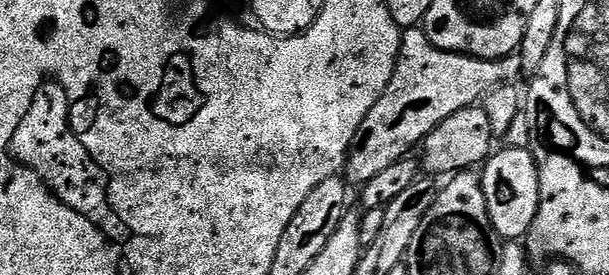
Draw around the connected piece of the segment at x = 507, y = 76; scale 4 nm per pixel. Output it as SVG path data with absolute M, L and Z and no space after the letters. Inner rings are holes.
M421 28L405 30L402 34L398 62L392 79L384 95L380 95L376 107L372 107L364 123L360 123L360 131L356 131L356 139L350 144L350 151L346 154L344 166L345 180L351 186L363 187L376 175L380 175L382 171L405 158L411 152L409 149L417 150L427 135L450 115L454 115L461 109L477 106L499 85L517 82L517 77L523 76L523 73L521 56L511 55L500 61L485 61L479 57L467 57L465 53L449 53L432 44L426 32Z

